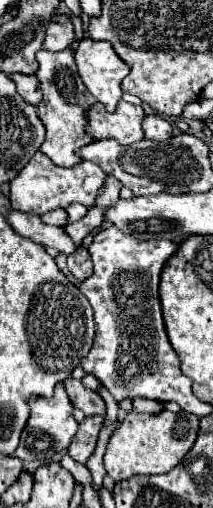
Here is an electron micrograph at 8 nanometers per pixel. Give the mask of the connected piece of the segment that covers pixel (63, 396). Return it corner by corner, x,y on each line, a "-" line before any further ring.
62,384
56,386
56,392
52,398
30,398
30,418
26,422
26,428
22,432
22,440
20,444
26,444
26,446
32,446
28,450
28,456
26,456
26,462
34,462
38,460
40,464
44,464
44,448
42,444
38,444
36,448
36,442
44,442
42,438
48,434
50,438
60,438
60,446
56,444
56,452
66,452
70,440
74,438
76,430
78,430
78,422
74,420
72,416
74,412
74,406
64,390

